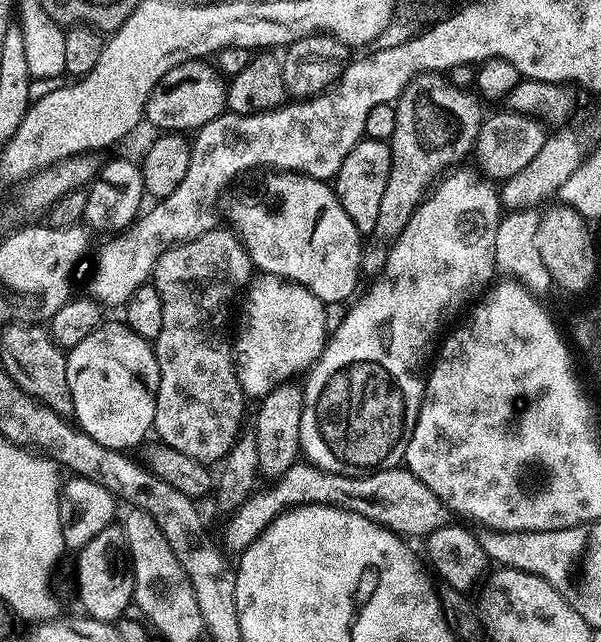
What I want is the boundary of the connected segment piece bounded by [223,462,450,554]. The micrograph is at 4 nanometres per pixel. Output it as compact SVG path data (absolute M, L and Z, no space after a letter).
M297 462L262 492L253 491L244 505L228 518L223 547L229 553L233 552L232 554L244 552L275 522L277 516L289 508L299 508L301 504L334 504L338 508L349 508L352 512L369 516L376 524L390 528L397 534L409 534L408 532L415 530L416 524L421 528L421 533L427 534L449 523L448 509L441 505L439 498L407 467L391 468L388 472L374 472L353 478L334 476L321 467L314 468L312 465L314 464L310 462Z

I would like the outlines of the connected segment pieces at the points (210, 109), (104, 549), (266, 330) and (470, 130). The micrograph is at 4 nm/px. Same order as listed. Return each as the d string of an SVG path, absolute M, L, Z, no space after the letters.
M207 59L187 60L167 72L154 86L148 104L144 107L147 123L160 128L156 130L188 134L224 115L228 103L226 80L208 63Z
M119 523L109 524L106 530L102 530L84 548L79 549L76 560L76 584L80 587L80 604L85 608L87 615L94 620L105 622L119 621L119 616L127 610L128 604L133 603L134 578L132 577L132 560L128 556L128 543L123 527Z
M269 272L253 275L243 293L240 325L231 341L232 363L245 397L263 398L291 381L291 376L307 373L324 352L330 336L326 305L306 286L284 280Z
M421 72L409 81L401 90L399 100L395 101L396 121L390 141L390 178L386 178L378 222L370 234L371 238L363 241L360 254L360 267L365 277L375 278L383 273L392 241L400 237L402 230L406 230L406 222L410 222L416 207L429 195L438 178L455 169L459 165L456 163L475 149L476 135L480 133L482 123L481 97L475 91L467 92L451 84L448 78L438 72Z

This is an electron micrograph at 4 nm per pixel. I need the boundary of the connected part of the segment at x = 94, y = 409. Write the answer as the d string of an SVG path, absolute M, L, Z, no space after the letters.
M101 322L78 346L67 349L66 382L70 382L70 398L74 398L72 416L80 431L86 433L94 442L119 450L131 450L135 444L145 443L144 435L153 431L156 391L160 381L160 371L156 361L156 349L143 340L127 324Z

